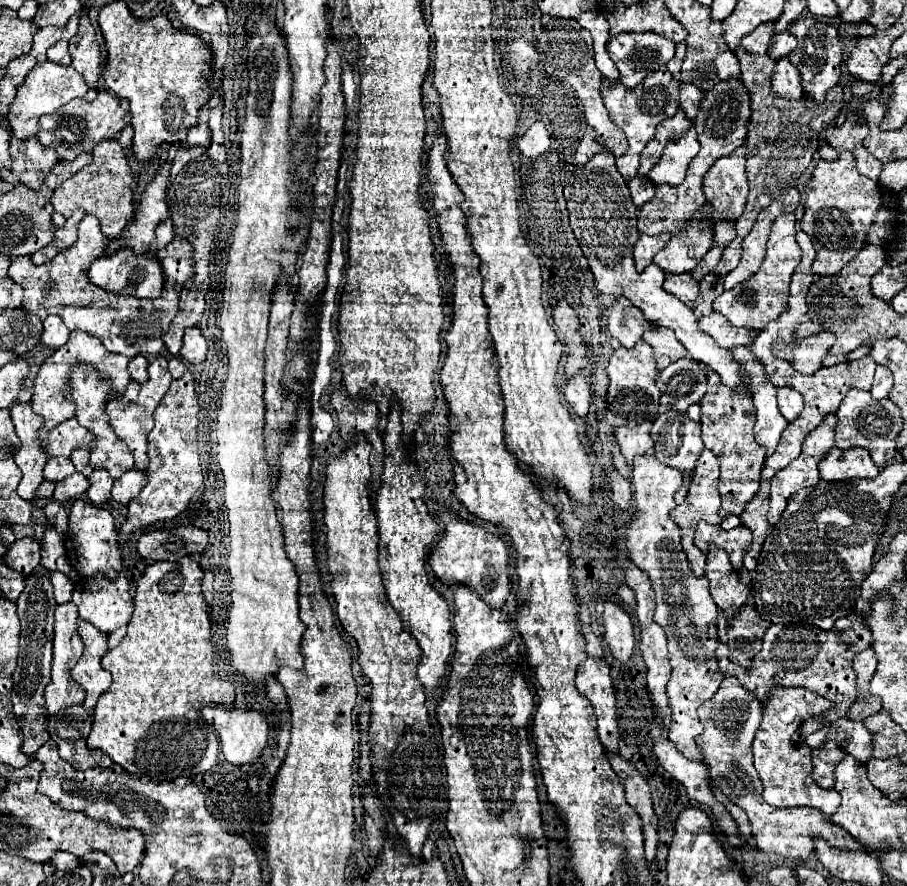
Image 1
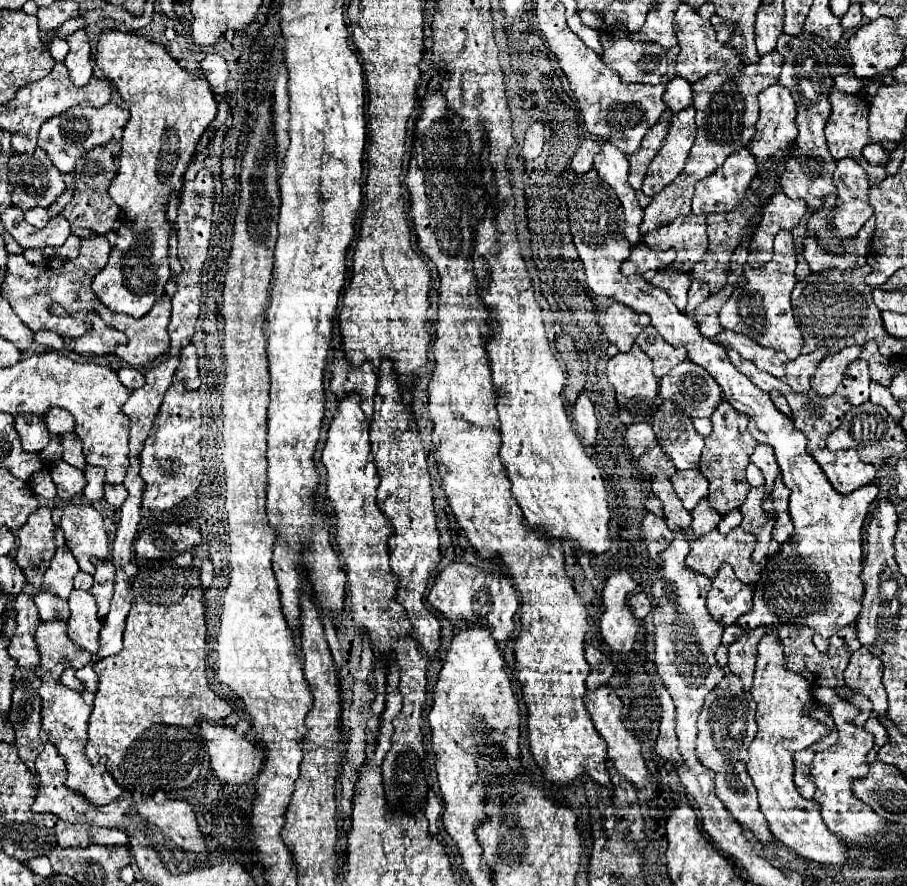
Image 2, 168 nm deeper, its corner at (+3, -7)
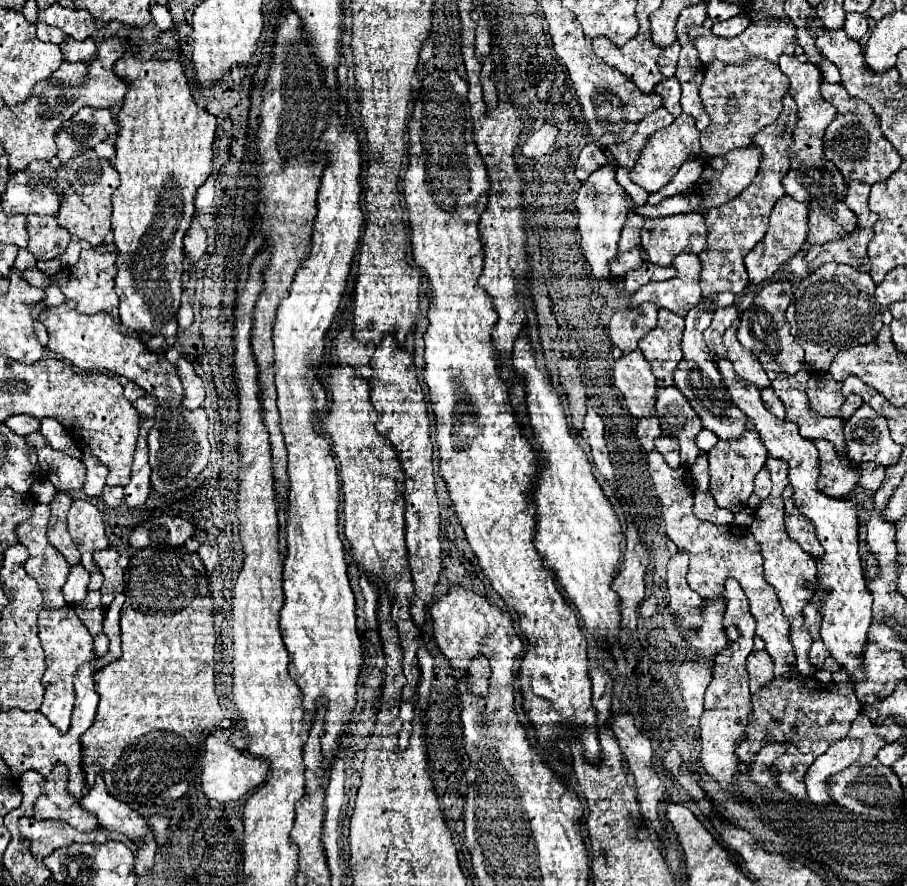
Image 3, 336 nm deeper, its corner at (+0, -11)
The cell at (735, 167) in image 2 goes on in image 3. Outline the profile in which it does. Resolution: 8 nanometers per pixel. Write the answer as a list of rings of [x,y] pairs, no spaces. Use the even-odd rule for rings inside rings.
[[[757,146],[735,148],[719,158],[711,158],[699,178],[699,190],[703,196],[699,212],[705,214],[707,208],[731,202],[735,196],[747,188],[757,176],[761,160],[761,150]]]

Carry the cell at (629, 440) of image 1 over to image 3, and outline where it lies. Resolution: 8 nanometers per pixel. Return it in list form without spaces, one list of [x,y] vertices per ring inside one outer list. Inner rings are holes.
[[[655,416],[639,418],[639,424],[636,425],[635,433],[637,438],[639,438],[639,442],[643,444],[643,448],[649,452],[653,448],[653,440],[661,436],[659,420]]]

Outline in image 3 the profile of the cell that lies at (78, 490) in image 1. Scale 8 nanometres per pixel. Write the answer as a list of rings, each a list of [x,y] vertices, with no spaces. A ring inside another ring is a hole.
[[[31,432],[29,436],[25,436],[25,440],[29,446],[37,450],[41,474],[45,474],[45,478],[57,490],[65,490],[65,492],[81,490],[85,482],[85,464],[79,458],[53,450],[39,432]]]

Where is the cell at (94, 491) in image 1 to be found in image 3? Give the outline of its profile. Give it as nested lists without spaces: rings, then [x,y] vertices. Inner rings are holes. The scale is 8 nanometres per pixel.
[[[83,454],[81,460],[85,462],[85,468],[87,468],[83,492],[85,492],[87,496],[99,496],[99,494],[103,492],[103,486],[105,486],[107,466],[103,466],[103,464],[99,462],[99,458],[95,458],[95,456],[91,456],[91,454]]]

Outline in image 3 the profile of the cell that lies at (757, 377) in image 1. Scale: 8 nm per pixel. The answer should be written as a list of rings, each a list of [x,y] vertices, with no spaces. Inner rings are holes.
[[[769,458],[767,460],[767,470],[771,472],[771,480],[773,480],[773,490],[771,494],[761,502],[761,506],[757,508],[755,512],[755,518],[753,518],[753,524],[749,526],[749,532],[753,534],[755,542],[761,546],[761,554],[765,558],[765,564],[763,564],[763,570],[765,570],[765,580],[775,588],[777,596],[779,596],[779,602],[783,606],[783,614],[785,618],[789,620],[791,624],[791,634],[789,634],[789,640],[793,644],[793,652],[795,652],[795,666],[797,670],[815,670],[809,662],[809,648],[811,648],[811,634],[807,632],[807,628],[803,626],[803,608],[805,604],[813,598],[815,594],[815,584],[817,584],[817,564],[813,560],[813,556],[809,556],[807,552],[801,550],[801,546],[791,540],[787,536],[787,530],[785,530],[785,522],[783,522],[783,516],[785,516],[785,510],[783,510],[783,500],[781,500],[781,494],[785,490],[785,486],[789,484],[789,478],[787,478],[787,462],[783,460],[775,460],[775,458]]]

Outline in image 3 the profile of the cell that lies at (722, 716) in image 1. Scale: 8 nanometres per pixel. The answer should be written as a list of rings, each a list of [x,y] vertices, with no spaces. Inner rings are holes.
[[[731,580],[725,586],[725,598],[727,598],[727,610],[725,610],[725,620],[723,626],[735,626],[739,630],[739,640],[731,642],[727,648],[715,656],[715,666],[713,666],[713,680],[707,686],[705,692],[705,710],[701,714],[701,762],[723,790],[727,790],[735,778],[733,774],[737,772],[739,760],[735,758],[735,746],[743,740],[743,730],[749,722],[749,712],[751,712],[751,694],[749,694],[749,678],[747,678],[747,666],[745,660],[753,650],[753,636],[755,636],[755,618],[749,612],[747,598],[741,590],[741,586]]]

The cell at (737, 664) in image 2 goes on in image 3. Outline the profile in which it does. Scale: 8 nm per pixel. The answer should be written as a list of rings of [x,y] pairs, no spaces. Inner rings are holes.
[[[755,650],[747,658],[747,672],[749,672],[749,686],[751,694],[755,694],[761,686],[773,680],[773,660],[765,650]]]

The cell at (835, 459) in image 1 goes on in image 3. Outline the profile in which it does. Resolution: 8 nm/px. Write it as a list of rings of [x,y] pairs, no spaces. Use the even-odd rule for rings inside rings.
[[[815,440],[815,448],[819,450],[819,482],[817,490],[831,496],[841,498],[849,494],[859,482],[859,468],[835,454],[835,448],[827,440]]]

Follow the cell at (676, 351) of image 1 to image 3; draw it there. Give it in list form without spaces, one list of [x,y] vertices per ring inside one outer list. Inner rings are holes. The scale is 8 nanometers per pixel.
[[[659,308],[657,326],[639,342],[639,348],[653,368],[653,374],[659,380],[665,380],[671,376],[677,368],[677,364],[683,358],[681,352],[681,336],[683,336],[683,318]]]

